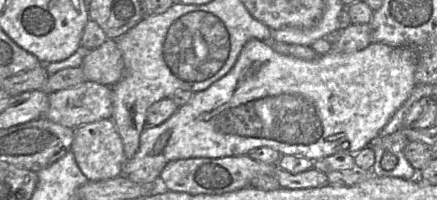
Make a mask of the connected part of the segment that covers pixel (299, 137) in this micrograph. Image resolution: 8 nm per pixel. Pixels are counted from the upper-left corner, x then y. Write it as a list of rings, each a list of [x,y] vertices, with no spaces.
[[[252,38],[245,43],[235,64],[227,74],[211,84],[207,89],[195,92],[189,102],[179,106],[177,111],[163,123],[155,126],[145,126],[140,135],[139,148],[131,159],[125,161],[122,174],[136,183],[157,183],[160,180],[161,171],[165,165],[172,160],[195,157],[218,158],[246,155],[255,148],[264,146],[277,150],[281,155],[299,155],[314,161],[337,152],[348,152],[355,155],[358,151],[369,145],[408,99],[417,85],[414,78],[416,67],[416,52],[404,46],[371,43],[365,49],[357,52],[340,53],[332,50],[327,54],[318,55],[315,59],[308,61],[279,54],[274,51],[270,42],[263,42]]]

